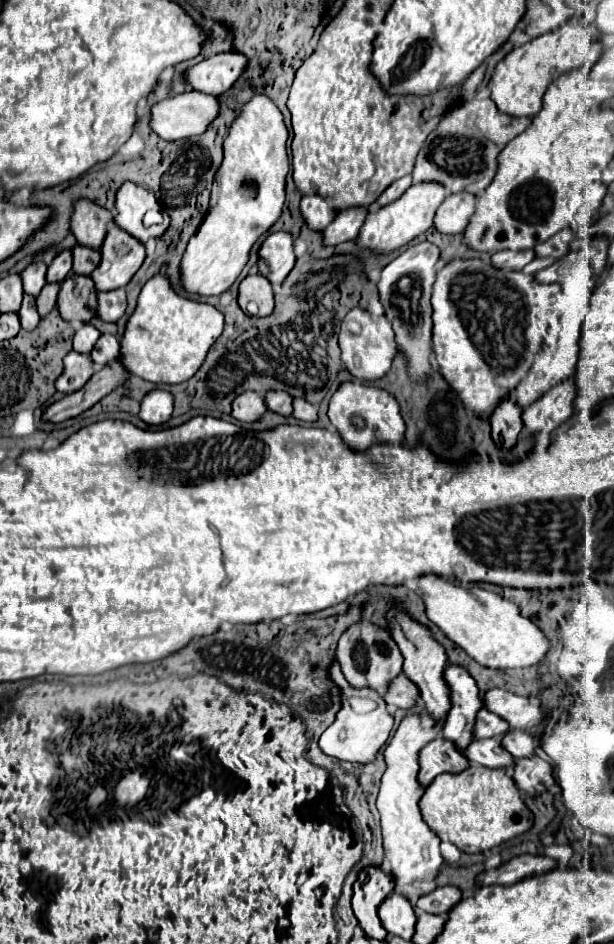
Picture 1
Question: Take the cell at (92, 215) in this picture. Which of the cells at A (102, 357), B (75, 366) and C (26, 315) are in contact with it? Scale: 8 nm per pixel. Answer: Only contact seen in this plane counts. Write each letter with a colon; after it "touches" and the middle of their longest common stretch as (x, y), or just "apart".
A: apart
B: apart
C: apart

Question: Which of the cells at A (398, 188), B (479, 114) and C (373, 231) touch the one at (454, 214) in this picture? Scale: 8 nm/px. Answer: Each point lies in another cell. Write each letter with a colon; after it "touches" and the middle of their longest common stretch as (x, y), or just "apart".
A: apart
B: touches (464, 191)
C: touches (438, 208)

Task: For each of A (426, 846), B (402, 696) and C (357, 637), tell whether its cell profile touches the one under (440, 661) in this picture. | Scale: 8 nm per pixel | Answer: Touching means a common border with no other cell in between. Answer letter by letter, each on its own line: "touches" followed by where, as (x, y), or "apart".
A: touches (435, 724)
B: touches (413, 682)
C: touches (399, 649)

